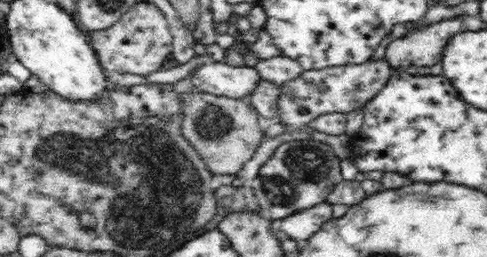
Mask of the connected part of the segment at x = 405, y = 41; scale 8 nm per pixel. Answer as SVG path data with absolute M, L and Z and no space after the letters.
M456 17L405 33L387 45L384 60L391 68L406 69L410 65L431 67L441 59L447 39L462 29L463 18Z

